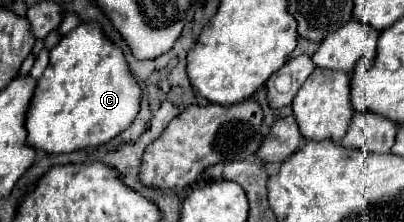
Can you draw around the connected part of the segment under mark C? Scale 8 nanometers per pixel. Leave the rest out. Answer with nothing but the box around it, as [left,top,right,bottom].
[25,22,141,154]

